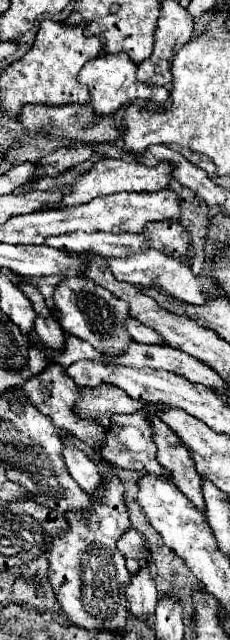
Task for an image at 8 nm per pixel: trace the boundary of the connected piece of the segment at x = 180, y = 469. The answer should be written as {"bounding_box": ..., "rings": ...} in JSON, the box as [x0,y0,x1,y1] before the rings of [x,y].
{"bounding_box":[152,417,204,513],"rings":[[[152,417],[154,441],[158,445],[158,463],[170,473],[170,479],[178,485],[178,489],[192,501],[192,505],[204,513],[202,499],[202,481],[194,467],[194,461],[188,453],[188,447],[182,445],[178,435],[160,421],[160,417]]]}

